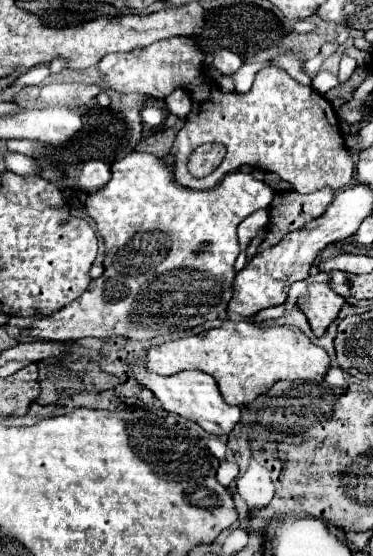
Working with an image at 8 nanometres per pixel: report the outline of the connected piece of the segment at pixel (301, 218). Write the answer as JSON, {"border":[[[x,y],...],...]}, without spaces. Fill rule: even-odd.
{"border":[[[321,188],[313,194],[299,194],[299,192],[277,194],[269,206],[267,238],[259,246],[259,252],[269,246],[275,246],[293,230],[299,230],[311,220],[323,216],[335,194],[337,192],[333,188]]]}

